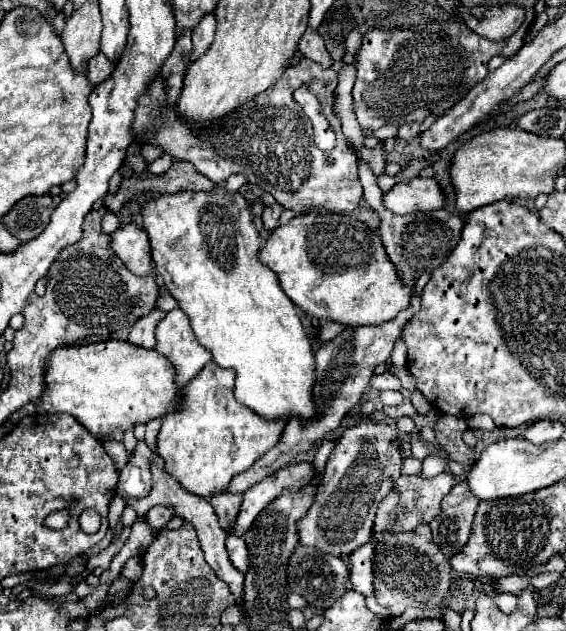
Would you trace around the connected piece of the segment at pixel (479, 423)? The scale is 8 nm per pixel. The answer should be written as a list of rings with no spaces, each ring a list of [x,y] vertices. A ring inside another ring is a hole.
[[[477,413],[477,415],[469,417],[469,419],[467,419],[467,425],[469,425],[471,429],[493,429],[493,427],[495,427],[493,419],[491,419],[489,415],[483,415],[483,413]]]

